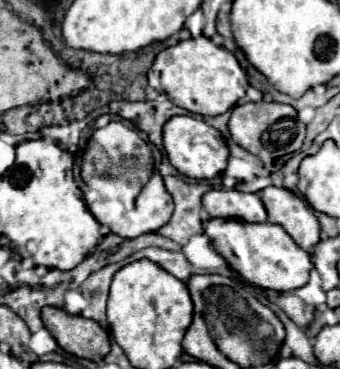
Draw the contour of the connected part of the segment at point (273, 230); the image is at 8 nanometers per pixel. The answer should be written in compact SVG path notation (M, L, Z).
M215 218L205 222L205 234L211 238L215 250L227 260L227 264L253 286L277 292L291 292L309 282L309 272L313 268L309 252L299 248L295 240L277 224L249 224L239 220Z

